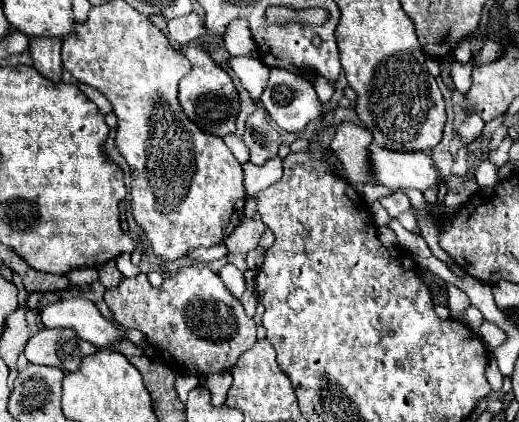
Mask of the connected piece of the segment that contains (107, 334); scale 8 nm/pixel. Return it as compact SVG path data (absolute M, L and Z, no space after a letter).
M62 298L54 304L46 304L40 316L46 328L72 328L82 340L88 340L96 348L110 348L126 340L126 332L106 320L94 302L86 298Z

